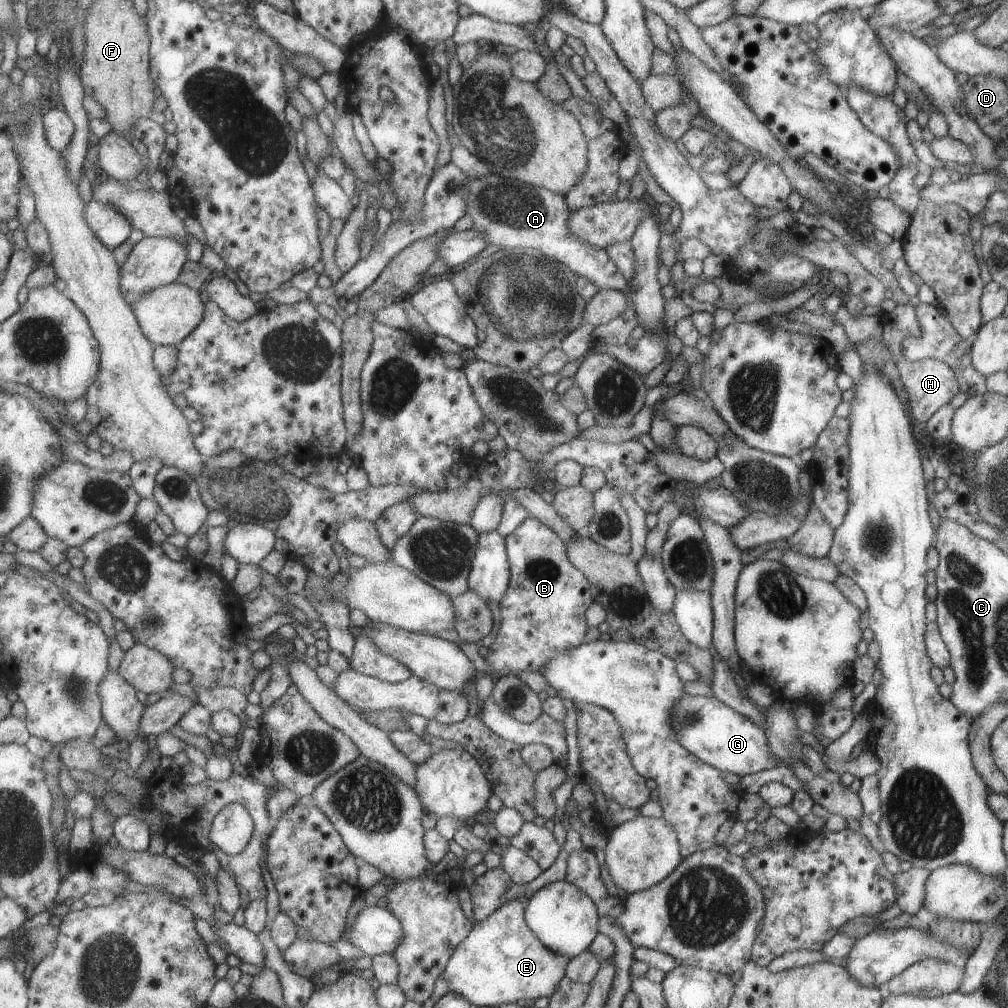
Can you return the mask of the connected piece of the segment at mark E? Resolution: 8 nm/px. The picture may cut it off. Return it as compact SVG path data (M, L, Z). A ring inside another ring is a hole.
M512 901L501 905L489 918L475 924L469 937L455 951L450 965L446 968L445 978L449 990L466 996L479 1007L493 1007L517 1000L537 1000L542 996L549 999L555 994L557 986L566 977L566 968L570 964L567 955L551 950L534 930L531 930L526 919L527 902Z

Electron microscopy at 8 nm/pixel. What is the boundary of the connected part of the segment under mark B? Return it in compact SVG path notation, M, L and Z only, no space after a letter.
M529 517L521 526L506 536L506 545L512 579L499 604L501 620L495 642L488 650L481 650L488 670L497 681L507 675L513 675L513 672L517 670L541 674L559 653L565 653L582 645L585 630L588 628L583 613L593 602L590 583L586 575L571 562L568 544L558 531L553 530L549 525L538 518Z

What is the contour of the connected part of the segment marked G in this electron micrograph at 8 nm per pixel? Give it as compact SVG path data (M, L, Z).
M685 694L674 704L671 726L687 752L716 769L741 777L781 766L768 747L764 729L713 696Z

